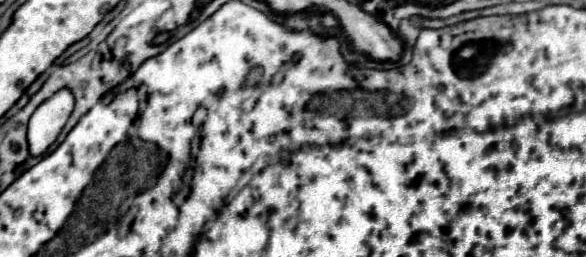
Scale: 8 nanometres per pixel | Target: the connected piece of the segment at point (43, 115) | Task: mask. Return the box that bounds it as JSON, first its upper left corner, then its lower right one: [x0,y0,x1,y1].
[28,89,74,155]

